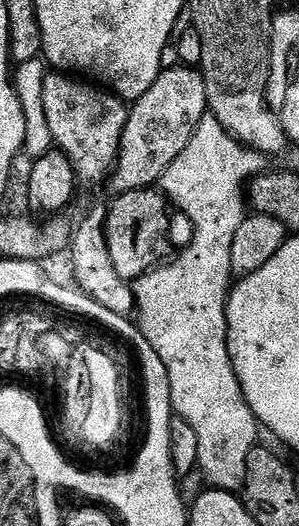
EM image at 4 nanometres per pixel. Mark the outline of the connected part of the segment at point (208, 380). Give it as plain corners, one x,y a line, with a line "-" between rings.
212,115
204,117
203,120
197,124
197,130
191,135
191,143
187,143
187,147
183,147
179,159
175,159
175,163
171,163
171,167
167,167
167,171
162,175
159,182
159,188
171,202
172,208
176,210
176,212
178,209
179,212
185,213
186,219
193,224
193,242
191,242
173,262
170,260
168,263
162,263
132,282
136,324
139,326
141,334
151,343
151,347
155,347
155,355
159,355
159,359
163,359
163,367
167,367
167,379
171,379
171,403
173,404
174,414
182,417
187,423
191,423
195,435
199,438
197,469
199,473
202,473
202,475
209,480
208,484
214,489
240,490
245,484
247,459
251,455
251,451
258,448
259,445
259,441
257,441
259,422
256,415
251,411
251,407
245,401
243,391
239,387
239,379
235,375
233,364
231,363
229,344
227,343
225,307
231,288
231,280
229,281
229,277
232,278
234,276
234,271
231,267
231,242
235,239
235,231
239,231
239,223
243,223
247,216
247,183
252,181
253,178
258,177
261,173
266,172
267,165
265,165
265,161
267,161
266,154
258,153
257,150
250,149
249,146
241,144
240,141
236,141

